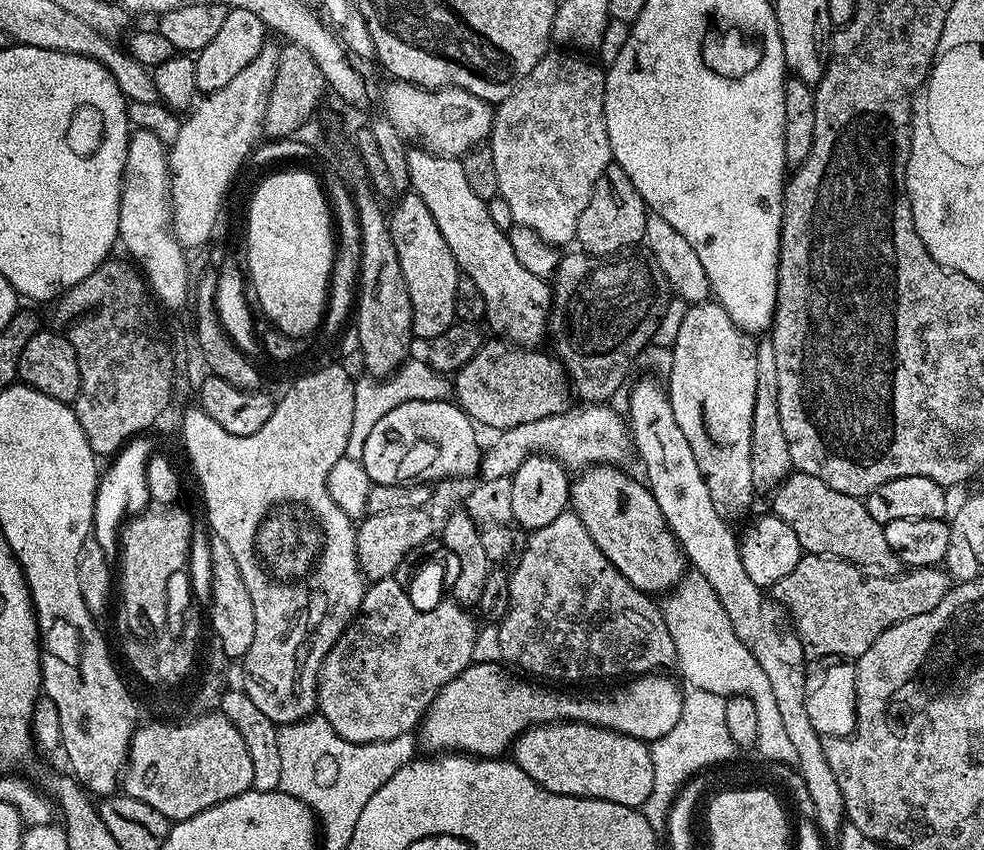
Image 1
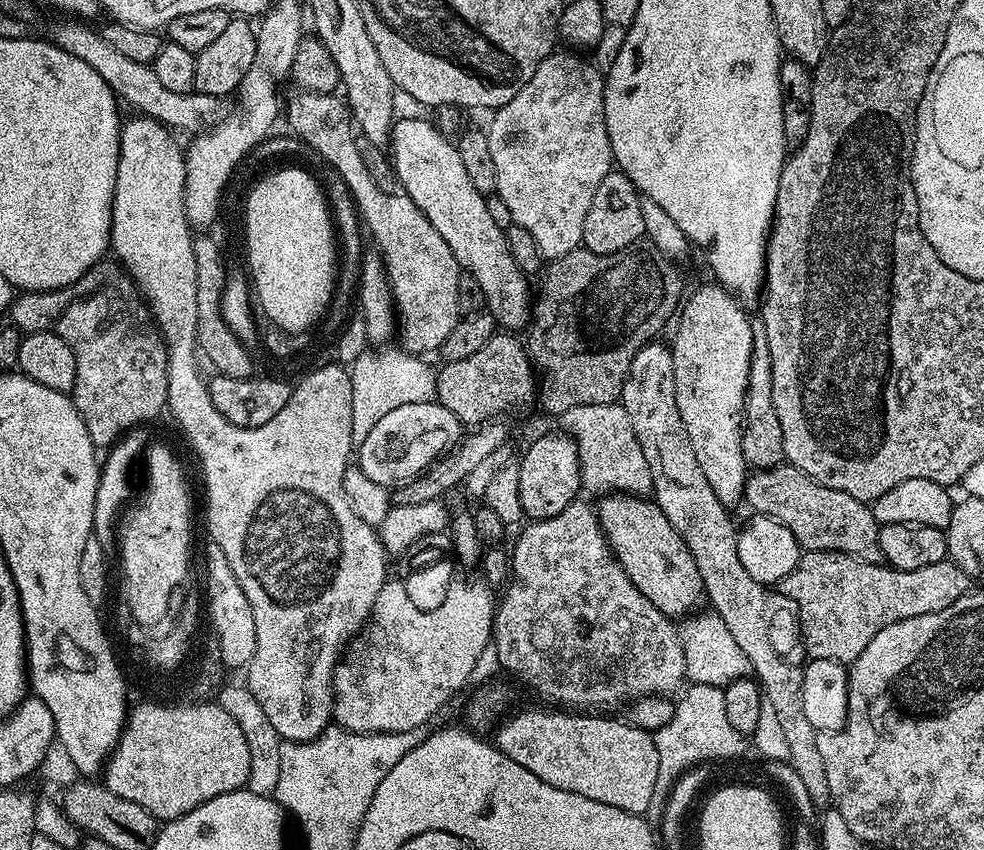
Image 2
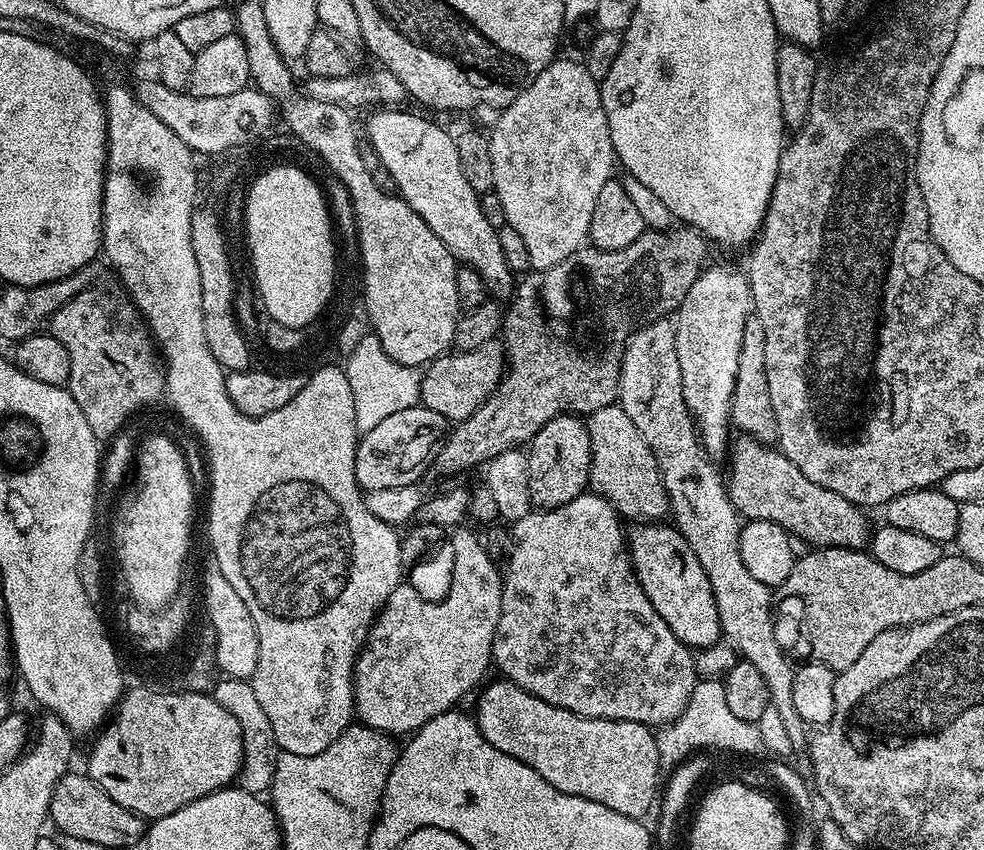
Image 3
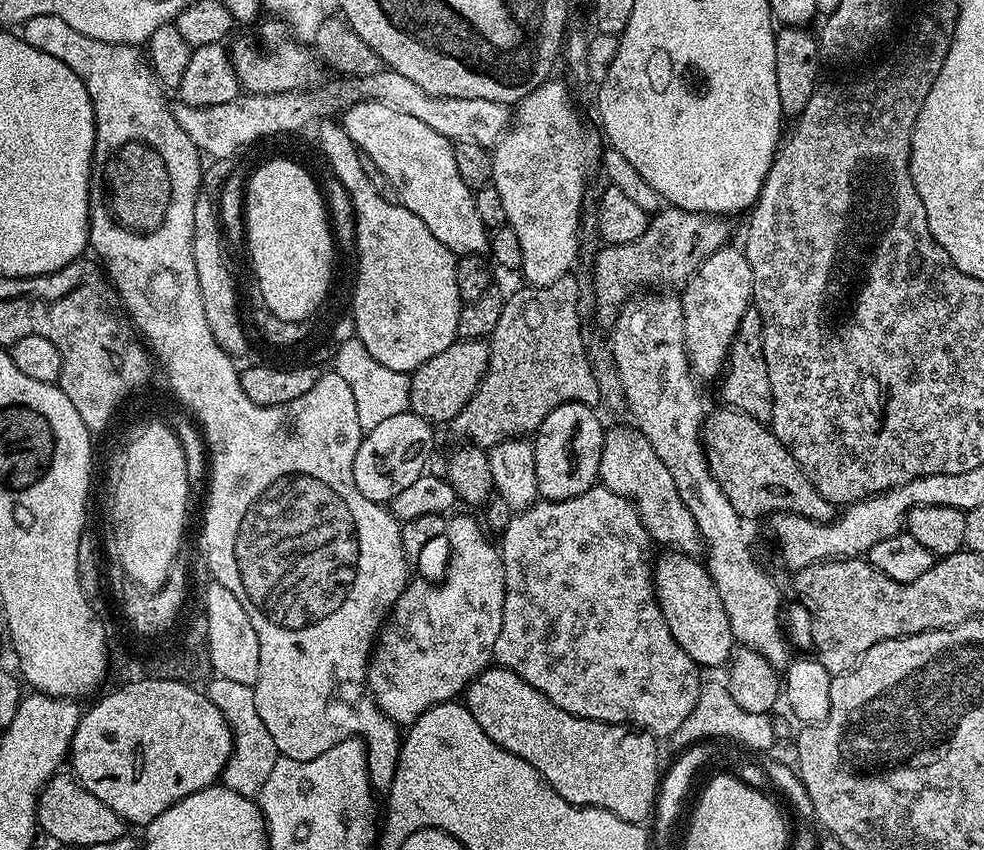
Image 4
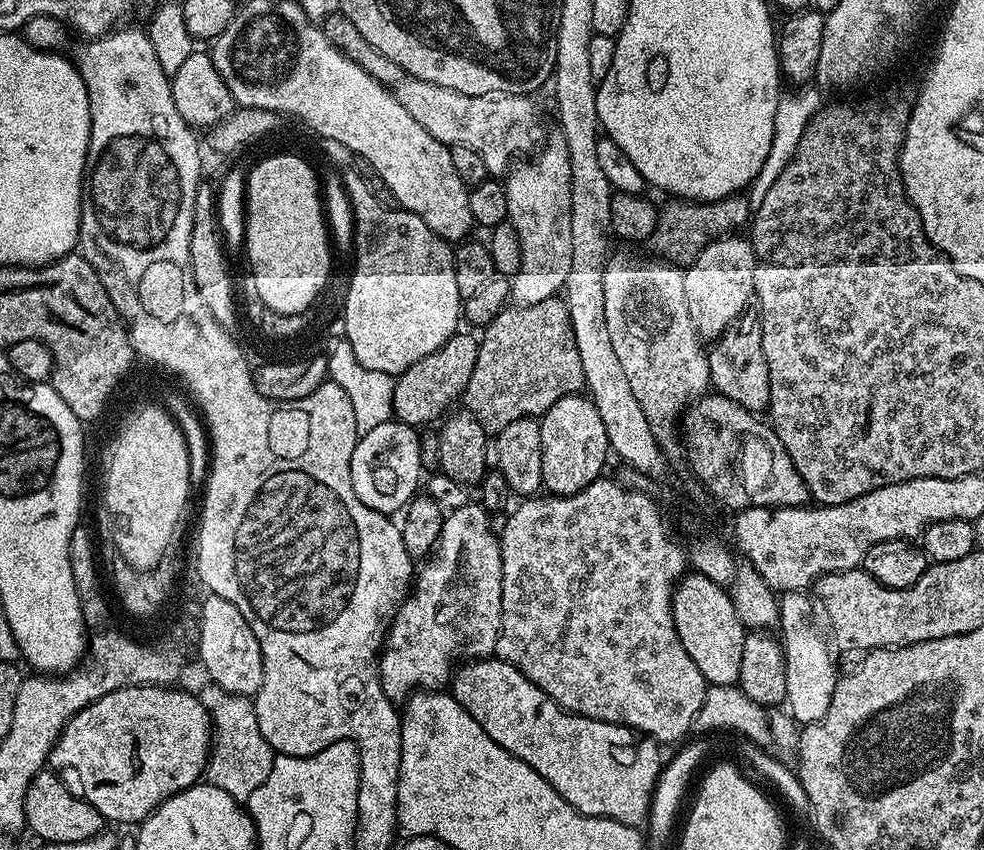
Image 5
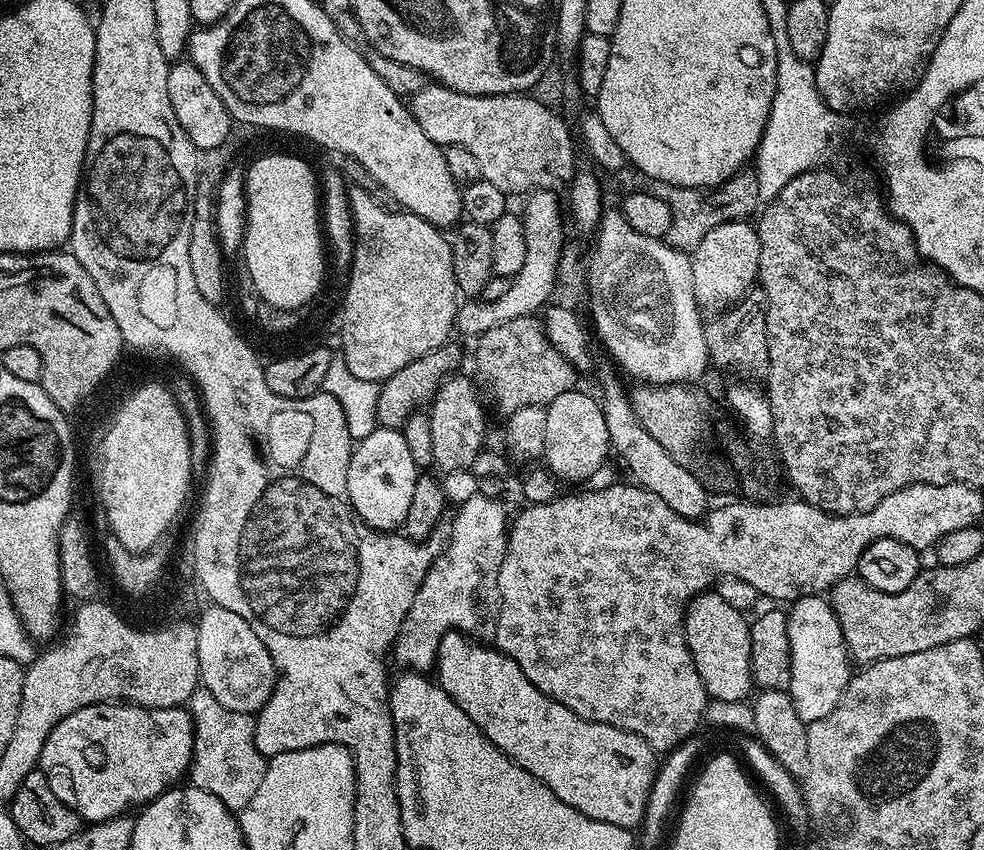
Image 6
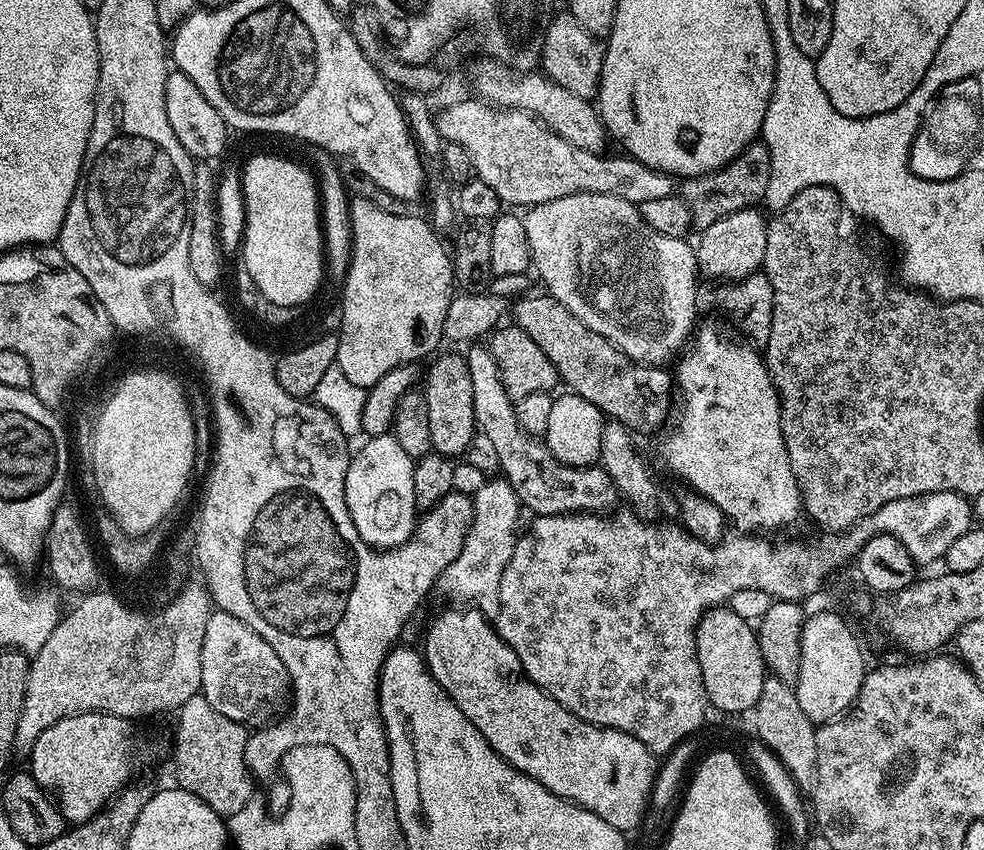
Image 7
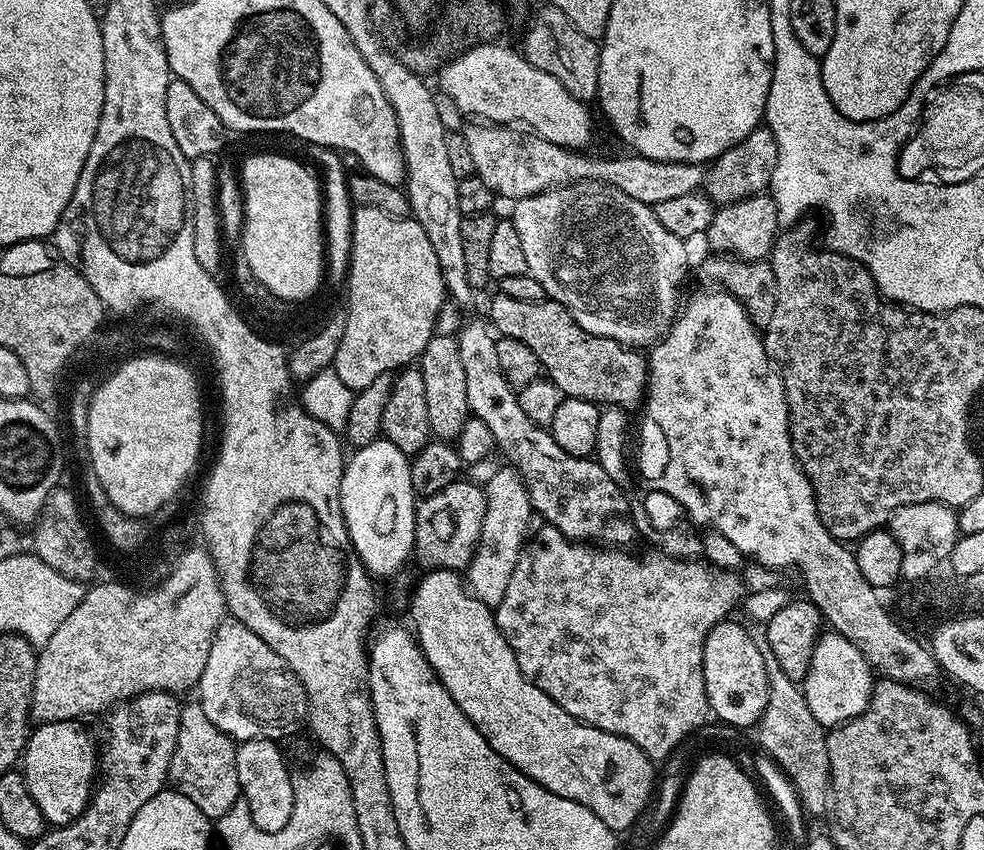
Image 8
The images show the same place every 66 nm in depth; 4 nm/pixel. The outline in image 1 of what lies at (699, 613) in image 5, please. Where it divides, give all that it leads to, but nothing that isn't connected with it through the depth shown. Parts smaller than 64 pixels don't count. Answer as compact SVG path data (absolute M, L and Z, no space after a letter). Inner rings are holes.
M601 464L591 468L585 468L579 473L580 476L571 481L570 484L570 508L571 511L582 518L582 526L586 526L594 546L610 558L614 570L626 578L626 582L633 584L638 590L649 594L667 593L675 588L681 576L686 572L686 557L680 550L680 543L670 530L666 518L662 514L662 509L658 507L658 502L654 494L649 490L647 483L643 479L635 480L632 476L624 473L625 469L611 464Z

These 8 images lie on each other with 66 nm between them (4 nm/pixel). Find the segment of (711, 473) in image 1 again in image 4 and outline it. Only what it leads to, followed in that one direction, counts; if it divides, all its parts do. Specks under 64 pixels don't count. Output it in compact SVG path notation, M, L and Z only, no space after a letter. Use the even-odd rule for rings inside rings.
M732 247L719 248L706 257L679 293L684 311L684 345L688 351L688 365L692 368L692 375L700 382L715 381L723 373L728 347L734 342L738 322L754 304L750 262L739 247Z

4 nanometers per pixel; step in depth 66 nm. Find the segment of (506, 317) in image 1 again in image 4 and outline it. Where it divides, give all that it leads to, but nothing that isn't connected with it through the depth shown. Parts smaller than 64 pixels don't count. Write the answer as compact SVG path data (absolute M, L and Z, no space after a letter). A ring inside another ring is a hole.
M361 100L343 113L342 127L361 153L374 158L374 166L390 178L398 190L400 203L410 214L418 214L422 222L451 252L461 256L478 256L488 252L490 229L482 226L482 218L474 211L473 189L462 182L458 162L454 162L454 144L438 130L430 130L426 122L398 114L377 100Z

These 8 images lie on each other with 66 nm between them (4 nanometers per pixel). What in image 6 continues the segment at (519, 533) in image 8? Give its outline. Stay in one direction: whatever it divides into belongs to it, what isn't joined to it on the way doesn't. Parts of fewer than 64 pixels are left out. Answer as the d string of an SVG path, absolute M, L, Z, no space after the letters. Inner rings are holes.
M481 494L462 502L456 509L456 518L448 532L448 543L437 556L431 570L426 574L414 606L406 614L402 626L396 635L391 655L404 670L428 670L435 665L438 646L447 632L462 632L465 637L488 642L496 635L496 615L500 613L500 591L498 590L498 570L502 566L504 551L508 545L510 516L504 513L501 501Z

